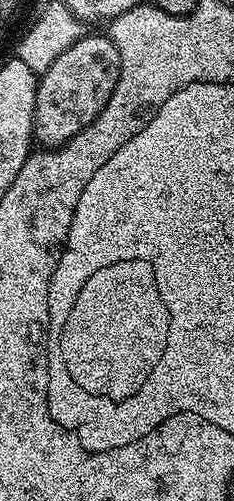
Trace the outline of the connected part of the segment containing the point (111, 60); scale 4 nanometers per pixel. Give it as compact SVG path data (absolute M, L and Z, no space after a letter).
M87 33L75 44L69 45L53 65L39 75L34 142L47 149L68 143L99 116L101 109L105 109L118 80L119 48L113 45L106 34Z

